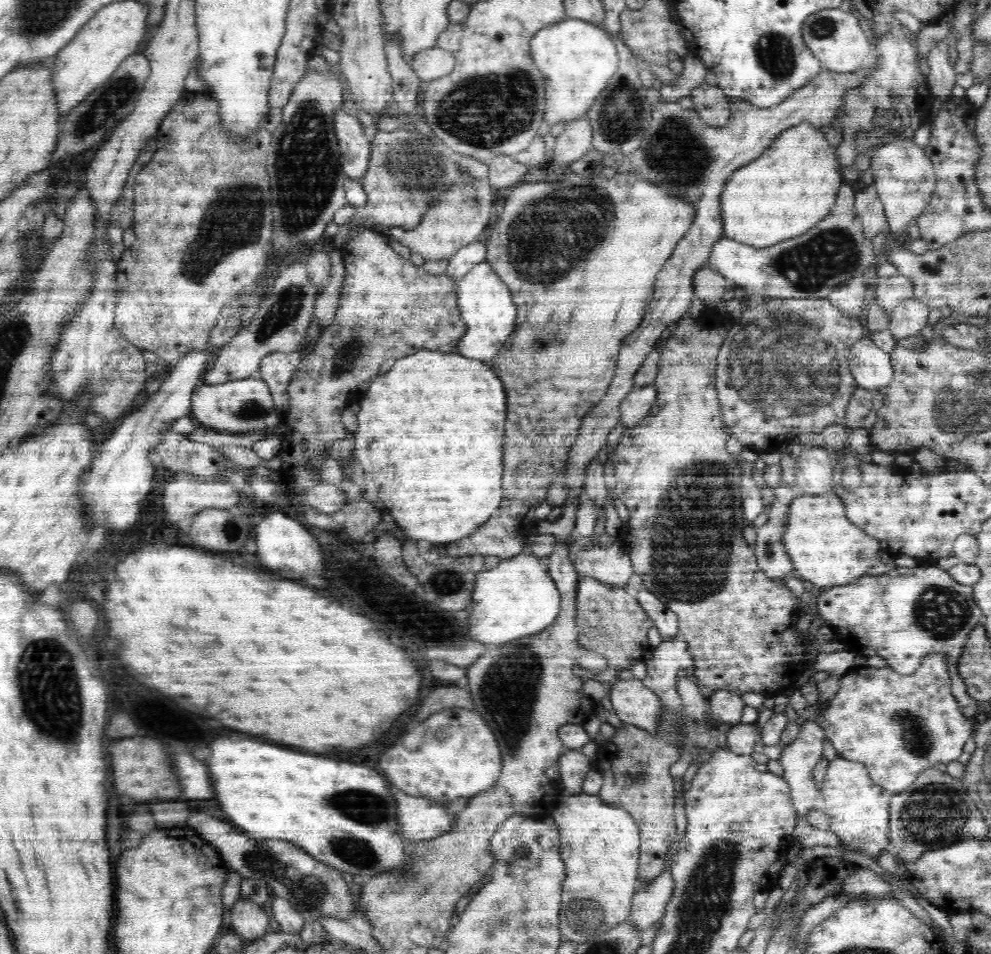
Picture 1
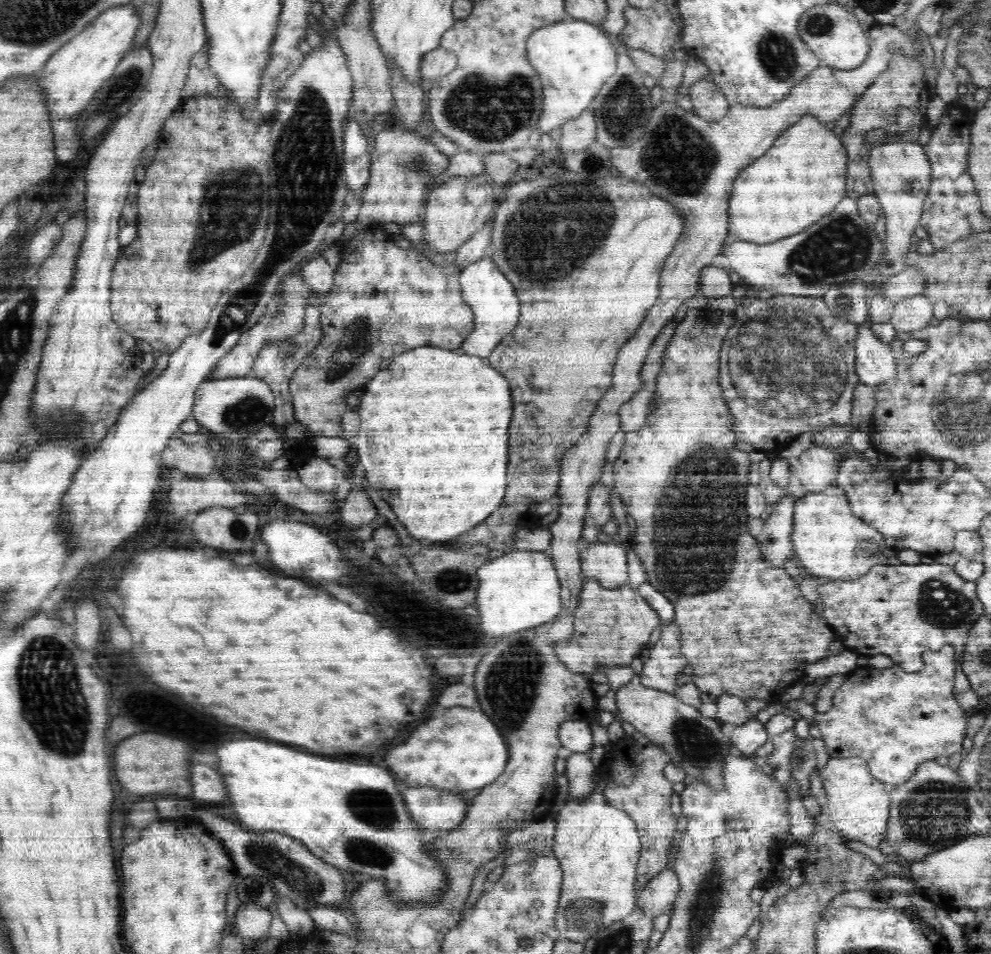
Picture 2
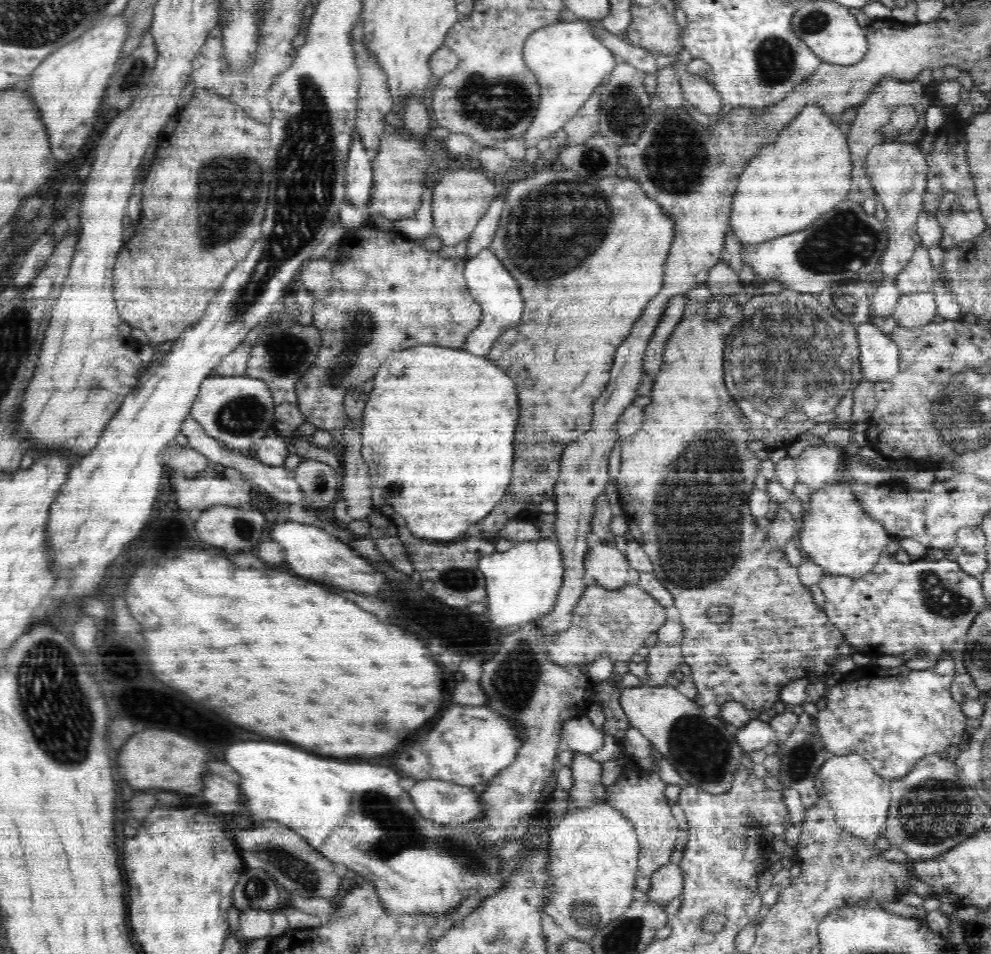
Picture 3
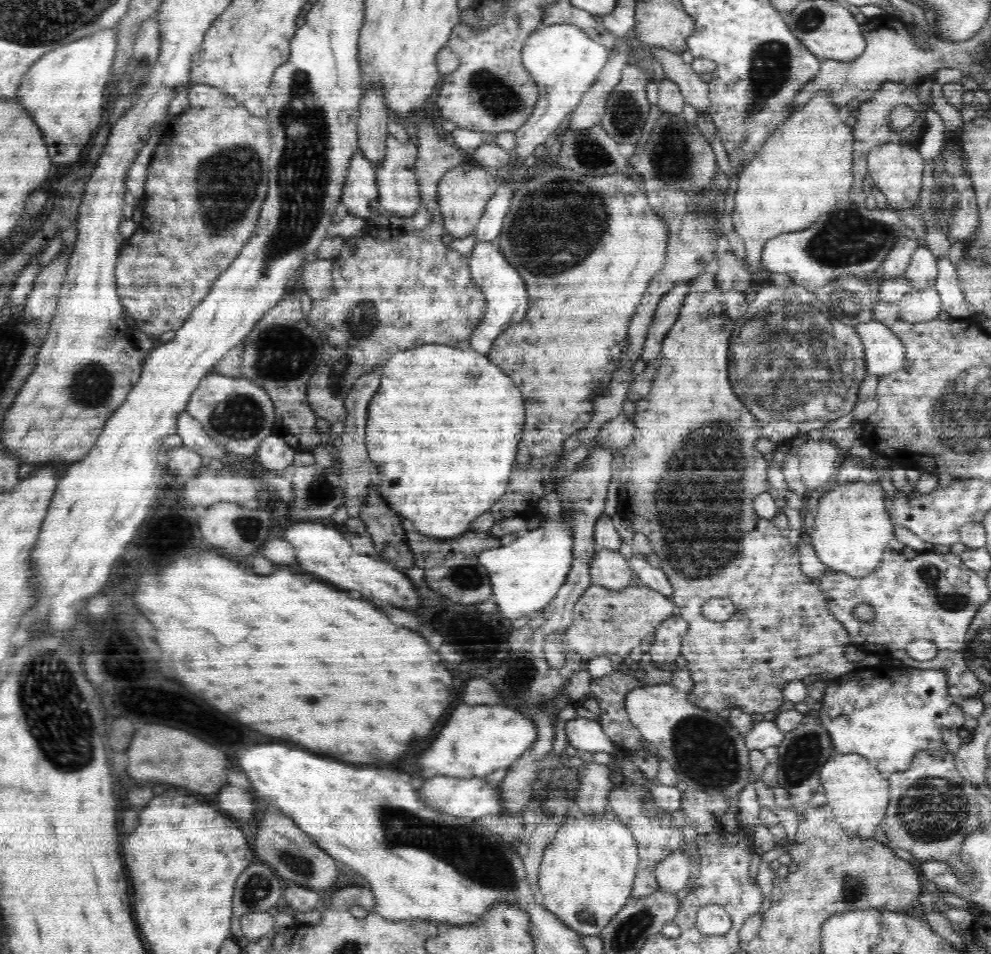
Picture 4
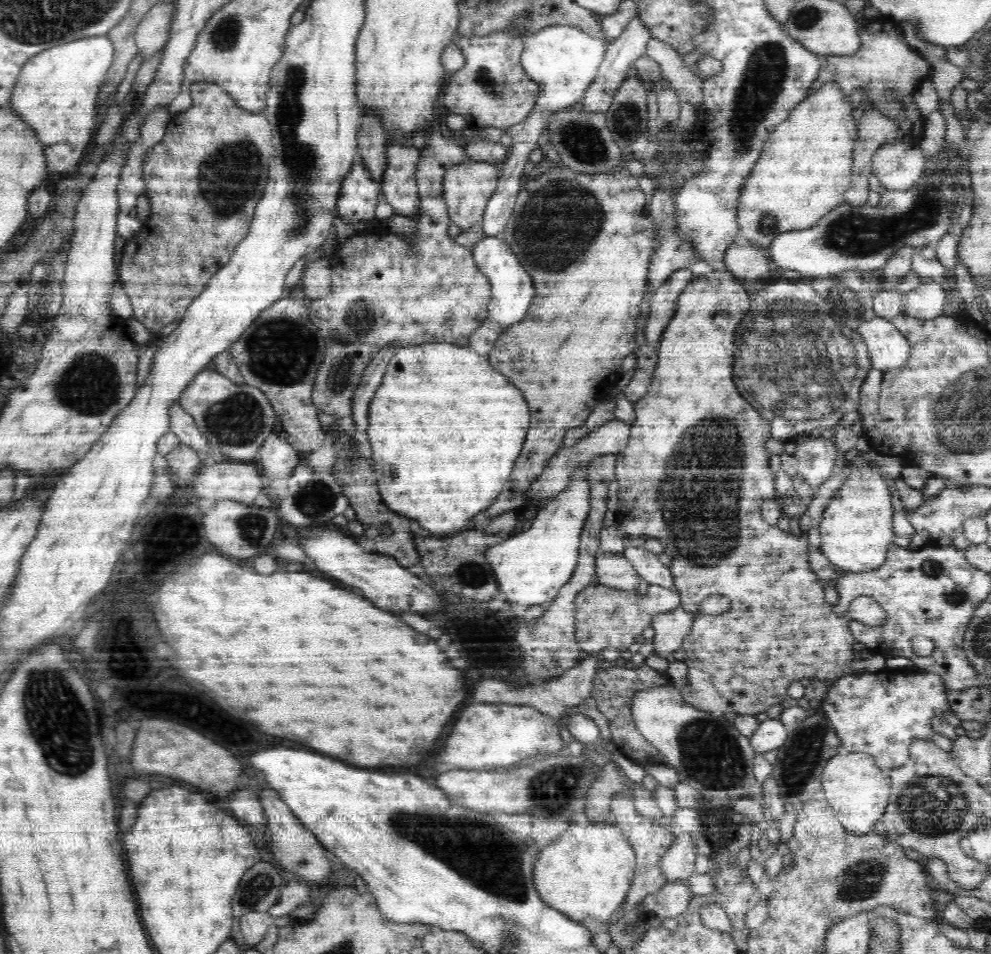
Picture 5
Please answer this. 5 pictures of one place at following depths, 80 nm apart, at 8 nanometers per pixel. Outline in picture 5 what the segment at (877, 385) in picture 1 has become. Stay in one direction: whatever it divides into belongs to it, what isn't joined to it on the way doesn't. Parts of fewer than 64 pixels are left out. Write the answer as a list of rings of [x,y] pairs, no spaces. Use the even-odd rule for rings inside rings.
[[[875,317],[855,330],[868,348],[872,369],[886,373],[905,366],[911,353],[910,343],[888,319]]]

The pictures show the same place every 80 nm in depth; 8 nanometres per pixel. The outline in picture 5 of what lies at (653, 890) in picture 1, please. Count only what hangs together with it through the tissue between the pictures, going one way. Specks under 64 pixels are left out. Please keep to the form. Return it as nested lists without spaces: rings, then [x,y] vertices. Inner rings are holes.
[[[682,832],[677,835],[672,847],[666,852],[660,864],[665,882],[689,880],[695,872],[695,862],[698,854],[696,843],[690,839],[692,832]]]

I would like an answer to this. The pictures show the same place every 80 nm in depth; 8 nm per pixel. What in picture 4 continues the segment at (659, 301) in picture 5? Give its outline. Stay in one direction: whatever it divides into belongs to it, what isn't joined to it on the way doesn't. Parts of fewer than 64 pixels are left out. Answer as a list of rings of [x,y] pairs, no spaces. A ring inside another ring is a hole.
[[[680,282],[660,299],[660,306],[657,307],[641,354],[646,366],[659,364],[662,344],[672,326],[678,321],[684,298],[689,293],[690,282]]]

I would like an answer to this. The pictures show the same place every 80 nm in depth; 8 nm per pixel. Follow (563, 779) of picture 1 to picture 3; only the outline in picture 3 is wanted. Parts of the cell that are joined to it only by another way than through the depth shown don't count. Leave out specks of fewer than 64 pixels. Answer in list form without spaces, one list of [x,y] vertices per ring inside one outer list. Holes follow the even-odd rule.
[[[575,754],[569,765],[574,784],[570,790],[570,802],[578,808],[588,808],[606,803],[606,790],[602,784],[602,765],[590,755]]]

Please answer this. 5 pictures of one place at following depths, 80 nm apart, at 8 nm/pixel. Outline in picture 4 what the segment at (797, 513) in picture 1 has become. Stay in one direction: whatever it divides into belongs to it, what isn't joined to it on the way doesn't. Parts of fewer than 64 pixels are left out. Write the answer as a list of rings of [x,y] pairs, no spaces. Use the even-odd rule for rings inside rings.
[[[880,482],[834,485],[819,498],[812,532],[805,536],[829,572],[844,572],[854,578],[864,578],[876,570],[889,548],[888,542],[895,538],[885,498]]]

